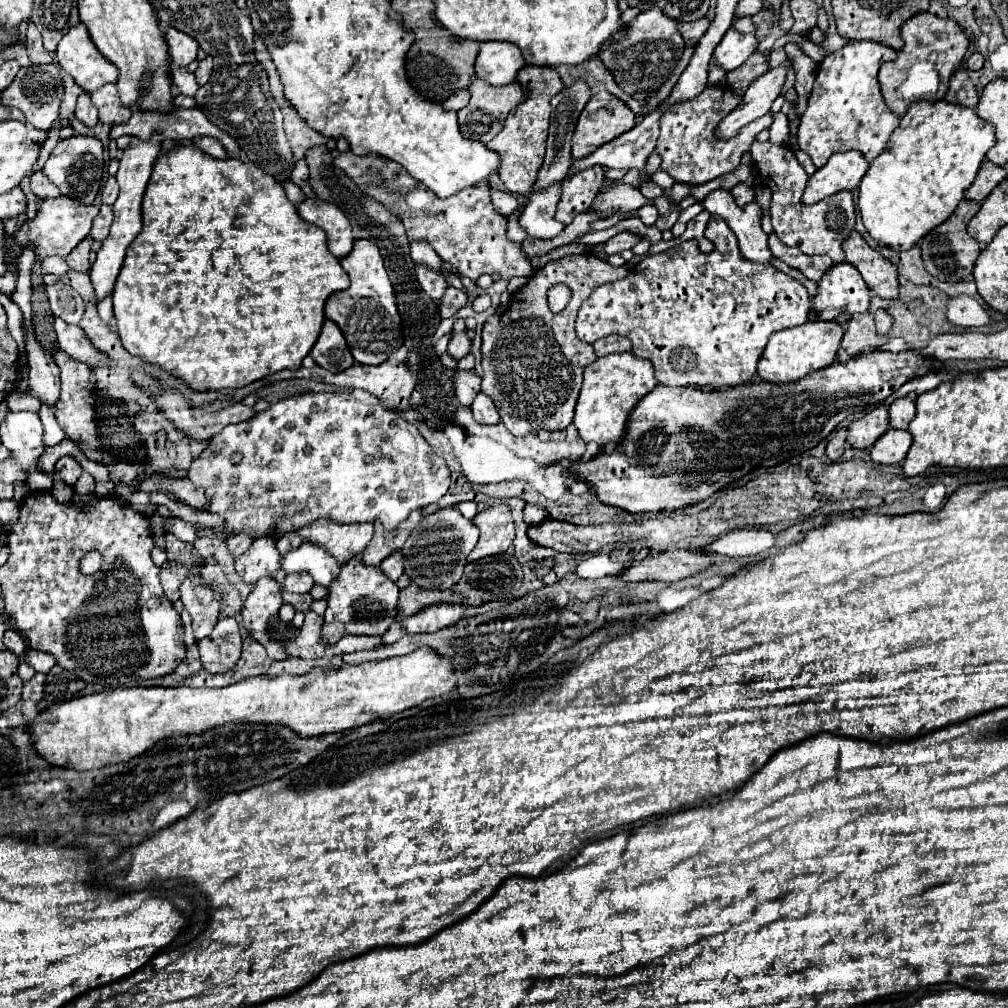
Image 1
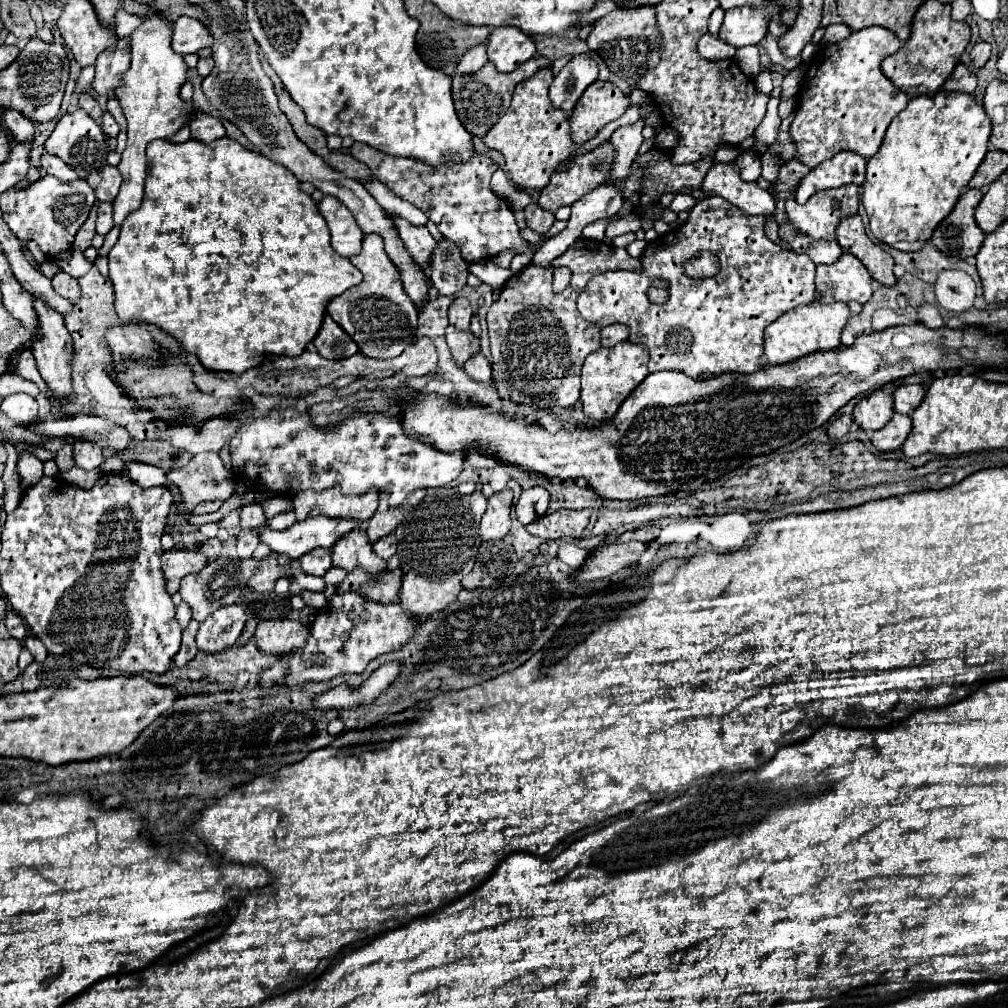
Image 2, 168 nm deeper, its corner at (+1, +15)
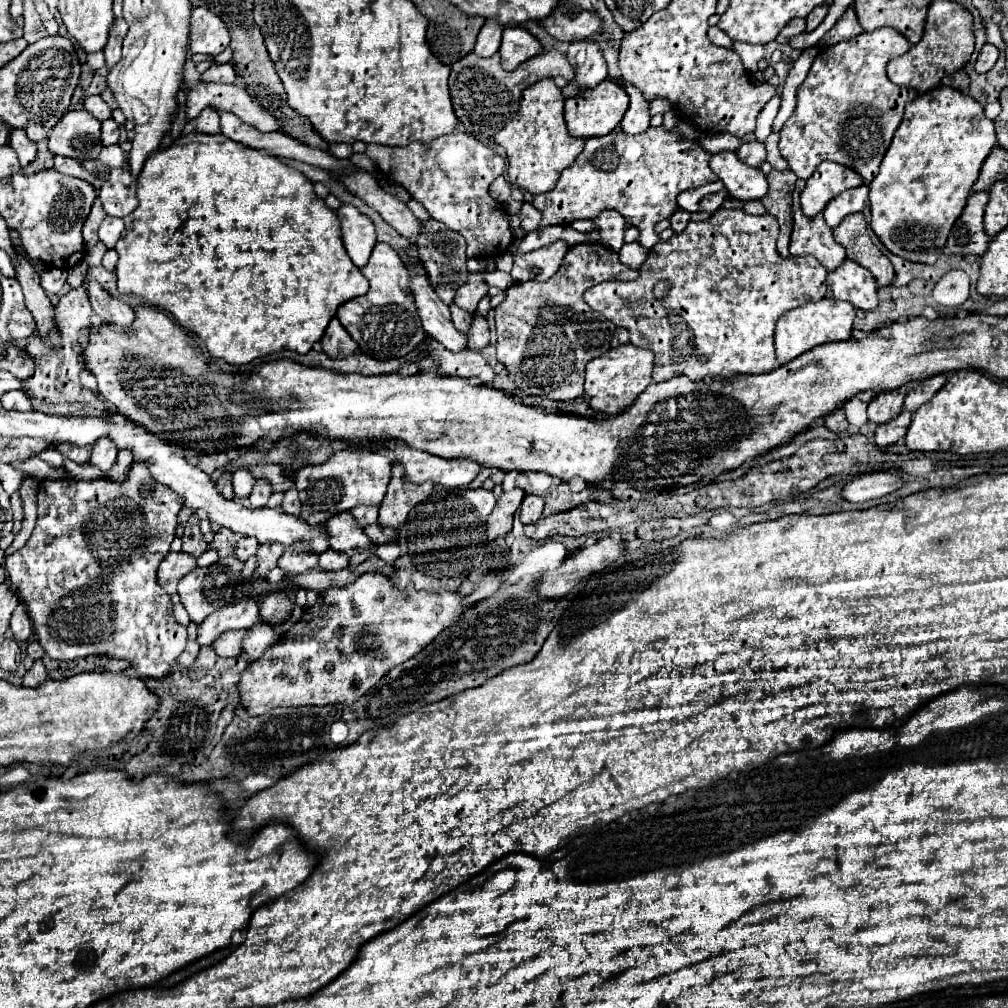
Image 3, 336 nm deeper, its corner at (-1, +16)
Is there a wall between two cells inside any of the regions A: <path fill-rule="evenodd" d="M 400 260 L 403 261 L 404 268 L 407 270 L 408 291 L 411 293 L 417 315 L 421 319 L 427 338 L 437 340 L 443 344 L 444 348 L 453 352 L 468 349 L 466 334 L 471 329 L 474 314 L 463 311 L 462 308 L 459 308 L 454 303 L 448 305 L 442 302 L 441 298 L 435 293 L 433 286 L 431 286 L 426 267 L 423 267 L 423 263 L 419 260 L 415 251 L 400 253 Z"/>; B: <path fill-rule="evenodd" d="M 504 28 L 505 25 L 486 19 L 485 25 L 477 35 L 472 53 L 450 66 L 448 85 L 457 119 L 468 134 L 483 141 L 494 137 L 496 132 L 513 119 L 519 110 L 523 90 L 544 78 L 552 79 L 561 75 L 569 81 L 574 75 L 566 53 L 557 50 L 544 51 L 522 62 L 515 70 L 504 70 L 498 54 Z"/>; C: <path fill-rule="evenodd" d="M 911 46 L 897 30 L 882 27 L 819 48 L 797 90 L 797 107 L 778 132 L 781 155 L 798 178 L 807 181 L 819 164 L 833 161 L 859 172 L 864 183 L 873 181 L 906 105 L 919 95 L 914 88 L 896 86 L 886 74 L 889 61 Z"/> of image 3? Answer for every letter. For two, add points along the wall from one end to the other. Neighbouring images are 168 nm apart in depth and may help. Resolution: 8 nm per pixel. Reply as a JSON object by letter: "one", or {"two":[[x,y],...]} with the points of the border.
{"A":{"two":[[449,305],[452,324],[465,335]]},"B":{"two":[[471,53],[481,57],[488,57],[497,53]]},"C":"one"}

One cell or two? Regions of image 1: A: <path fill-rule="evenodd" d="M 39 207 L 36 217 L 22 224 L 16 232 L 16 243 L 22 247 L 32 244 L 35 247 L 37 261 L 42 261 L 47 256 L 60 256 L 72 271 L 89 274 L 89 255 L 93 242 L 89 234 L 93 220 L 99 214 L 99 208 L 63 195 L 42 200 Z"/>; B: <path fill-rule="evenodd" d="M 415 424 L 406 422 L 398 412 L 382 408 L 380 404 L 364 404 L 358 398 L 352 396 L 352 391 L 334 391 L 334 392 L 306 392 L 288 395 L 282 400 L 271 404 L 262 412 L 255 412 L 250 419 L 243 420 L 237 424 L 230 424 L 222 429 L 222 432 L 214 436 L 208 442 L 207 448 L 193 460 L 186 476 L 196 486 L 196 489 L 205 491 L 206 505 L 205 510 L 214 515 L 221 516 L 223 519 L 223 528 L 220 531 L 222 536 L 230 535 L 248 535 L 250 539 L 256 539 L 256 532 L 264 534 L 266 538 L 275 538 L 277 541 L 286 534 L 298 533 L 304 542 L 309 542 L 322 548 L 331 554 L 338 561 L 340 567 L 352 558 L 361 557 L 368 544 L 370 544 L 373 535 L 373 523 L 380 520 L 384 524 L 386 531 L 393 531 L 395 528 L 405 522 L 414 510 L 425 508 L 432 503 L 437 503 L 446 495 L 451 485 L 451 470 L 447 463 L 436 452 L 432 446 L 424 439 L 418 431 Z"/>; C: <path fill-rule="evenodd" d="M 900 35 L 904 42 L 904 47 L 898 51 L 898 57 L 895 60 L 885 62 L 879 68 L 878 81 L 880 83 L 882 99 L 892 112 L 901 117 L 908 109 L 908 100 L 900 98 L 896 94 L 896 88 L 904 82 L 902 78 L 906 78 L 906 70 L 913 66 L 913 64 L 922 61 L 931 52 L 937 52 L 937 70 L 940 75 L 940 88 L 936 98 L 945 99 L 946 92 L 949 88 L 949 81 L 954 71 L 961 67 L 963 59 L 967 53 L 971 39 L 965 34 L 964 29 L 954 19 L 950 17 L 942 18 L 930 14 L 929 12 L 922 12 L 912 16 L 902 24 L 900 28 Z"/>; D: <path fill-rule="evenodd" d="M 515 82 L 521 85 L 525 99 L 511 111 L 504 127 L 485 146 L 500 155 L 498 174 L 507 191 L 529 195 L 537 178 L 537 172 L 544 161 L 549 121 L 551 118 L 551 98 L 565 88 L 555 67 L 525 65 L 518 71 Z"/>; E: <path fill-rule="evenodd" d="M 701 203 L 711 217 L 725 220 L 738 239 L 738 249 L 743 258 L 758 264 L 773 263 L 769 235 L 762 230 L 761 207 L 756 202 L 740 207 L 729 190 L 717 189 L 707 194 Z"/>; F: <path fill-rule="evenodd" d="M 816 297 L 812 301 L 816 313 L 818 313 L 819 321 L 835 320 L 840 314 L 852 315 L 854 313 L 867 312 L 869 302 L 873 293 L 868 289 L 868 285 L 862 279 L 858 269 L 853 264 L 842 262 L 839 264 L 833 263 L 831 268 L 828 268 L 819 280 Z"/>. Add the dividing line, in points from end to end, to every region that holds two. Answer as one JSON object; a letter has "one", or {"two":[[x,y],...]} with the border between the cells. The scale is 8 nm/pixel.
{"A":{"two":[[88,235],[75,246],[63,257]]},"B":{"two":[[372,523],[338,523],[332,519],[321,518],[304,525],[298,532]]},"C":"one","D":"one","E":"one","F":"one"}

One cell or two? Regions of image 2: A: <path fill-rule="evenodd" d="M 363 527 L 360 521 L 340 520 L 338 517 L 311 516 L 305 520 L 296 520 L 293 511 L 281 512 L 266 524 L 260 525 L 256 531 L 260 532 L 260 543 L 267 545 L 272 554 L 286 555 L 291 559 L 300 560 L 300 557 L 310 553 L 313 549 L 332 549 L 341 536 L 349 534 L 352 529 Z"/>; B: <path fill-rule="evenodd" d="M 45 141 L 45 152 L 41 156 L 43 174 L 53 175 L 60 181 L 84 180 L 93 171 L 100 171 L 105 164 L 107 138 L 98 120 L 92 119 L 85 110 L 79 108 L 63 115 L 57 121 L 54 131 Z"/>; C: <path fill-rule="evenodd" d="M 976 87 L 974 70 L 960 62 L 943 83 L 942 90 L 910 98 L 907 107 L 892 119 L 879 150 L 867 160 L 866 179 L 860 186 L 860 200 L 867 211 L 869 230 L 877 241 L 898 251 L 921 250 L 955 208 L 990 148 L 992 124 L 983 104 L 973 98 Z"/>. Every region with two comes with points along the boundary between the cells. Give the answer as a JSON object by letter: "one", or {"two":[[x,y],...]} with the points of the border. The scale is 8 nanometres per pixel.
{"A":{"two":[[295,519],[291,524],[282,529],[273,529],[268,524],[265,524]]},"B":{"two":[[45,152],[59,156],[84,178]]},"C":{"two":[[942,90],[957,91],[971,94]]}}

